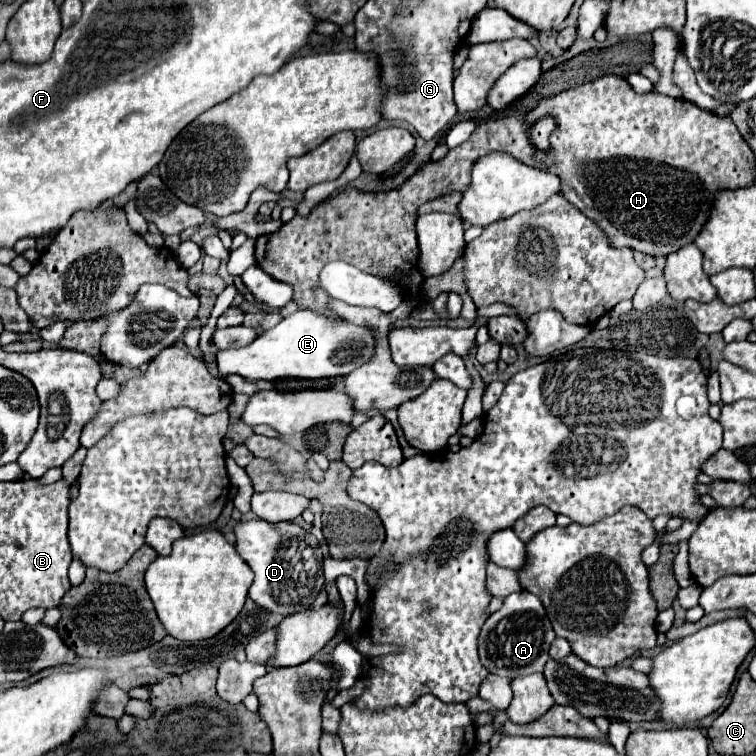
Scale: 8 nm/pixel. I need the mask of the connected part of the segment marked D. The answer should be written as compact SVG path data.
M262 519L238 521L234 525L234 535L236 551L254 571L254 583L248 597L272 613L294 615L308 609L324 585L324 553L318 539L294 521L266 523Z

